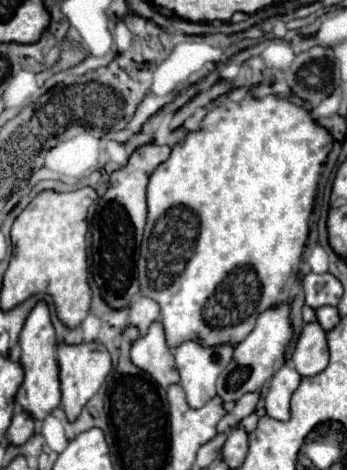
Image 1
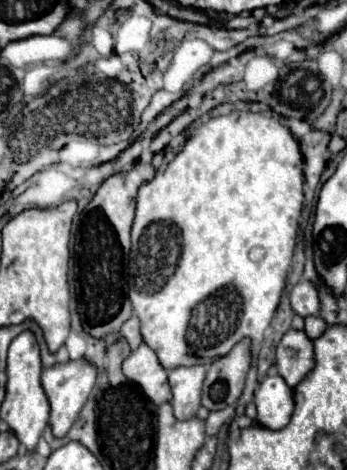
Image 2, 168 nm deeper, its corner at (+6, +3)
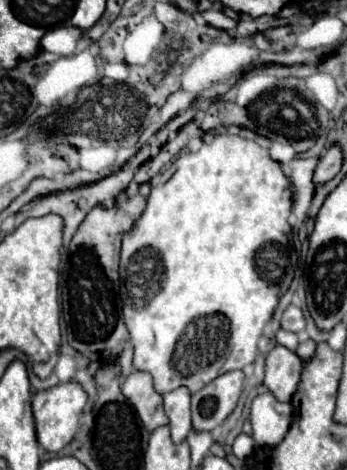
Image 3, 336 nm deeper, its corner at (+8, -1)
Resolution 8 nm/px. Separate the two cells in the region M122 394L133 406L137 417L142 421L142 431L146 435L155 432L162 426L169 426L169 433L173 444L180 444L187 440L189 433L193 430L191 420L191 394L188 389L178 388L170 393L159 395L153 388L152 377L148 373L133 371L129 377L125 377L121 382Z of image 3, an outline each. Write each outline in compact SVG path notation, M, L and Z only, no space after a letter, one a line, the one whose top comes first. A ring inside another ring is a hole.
M133 371L121 382L122 394L133 406L137 417L142 421L142 431L146 435L162 426L169 426L169 419L164 412L163 395L153 388L152 377L148 373Z
M178 388L163 394L163 407L169 419L169 433L173 444L184 442L193 430L190 392L188 389Z

